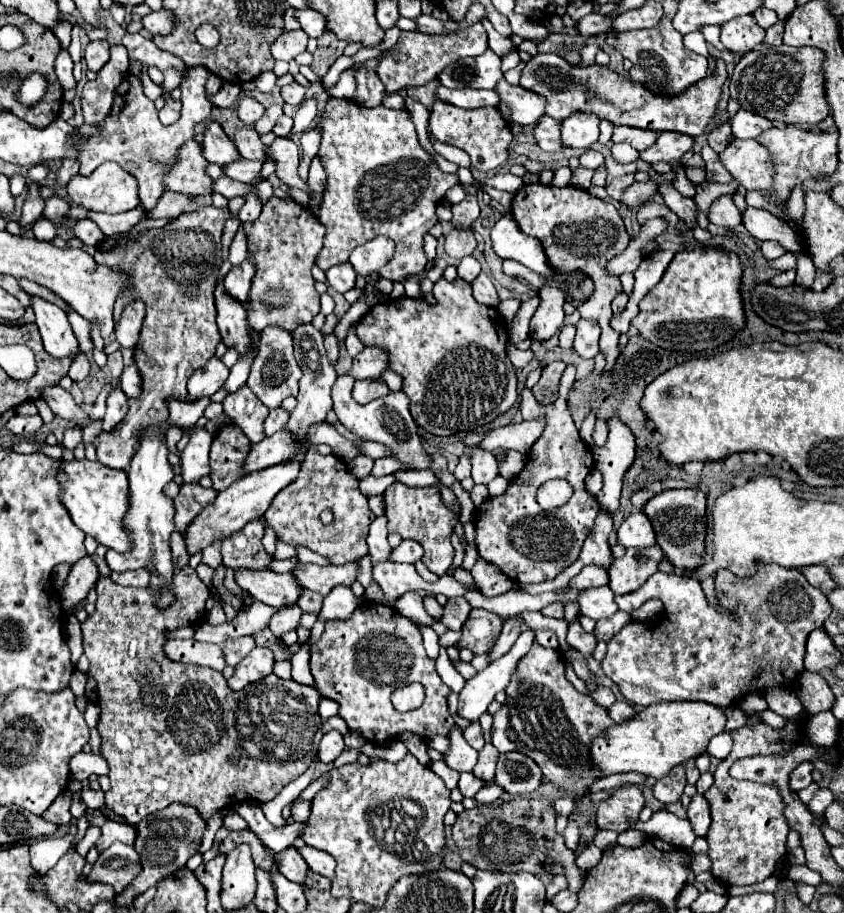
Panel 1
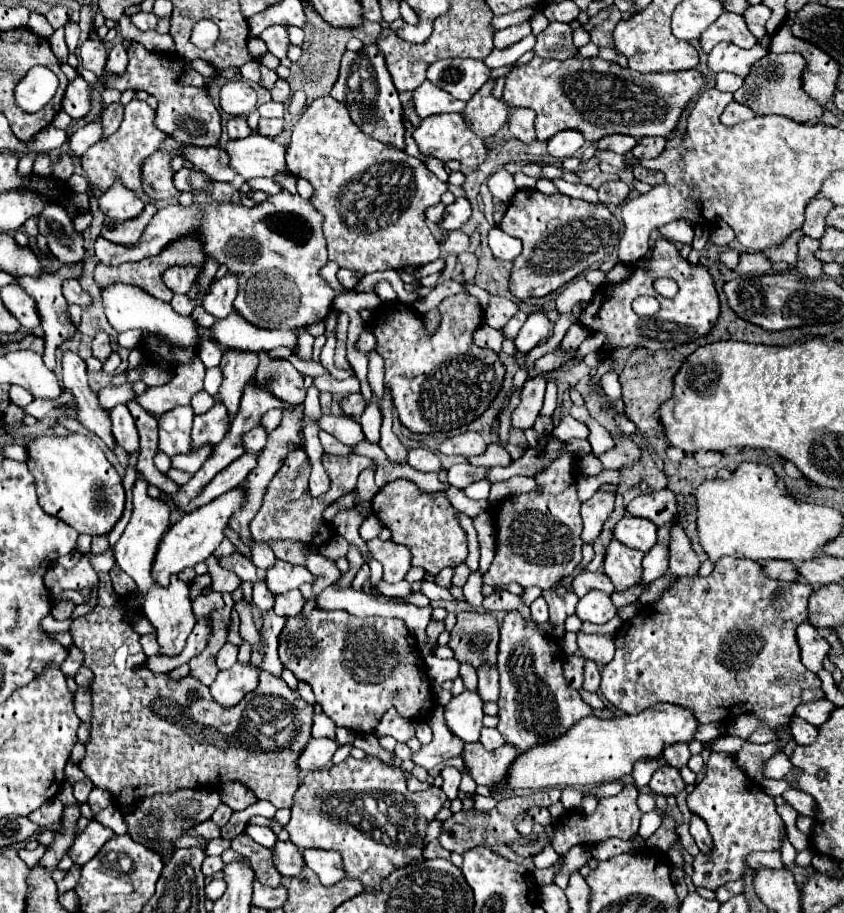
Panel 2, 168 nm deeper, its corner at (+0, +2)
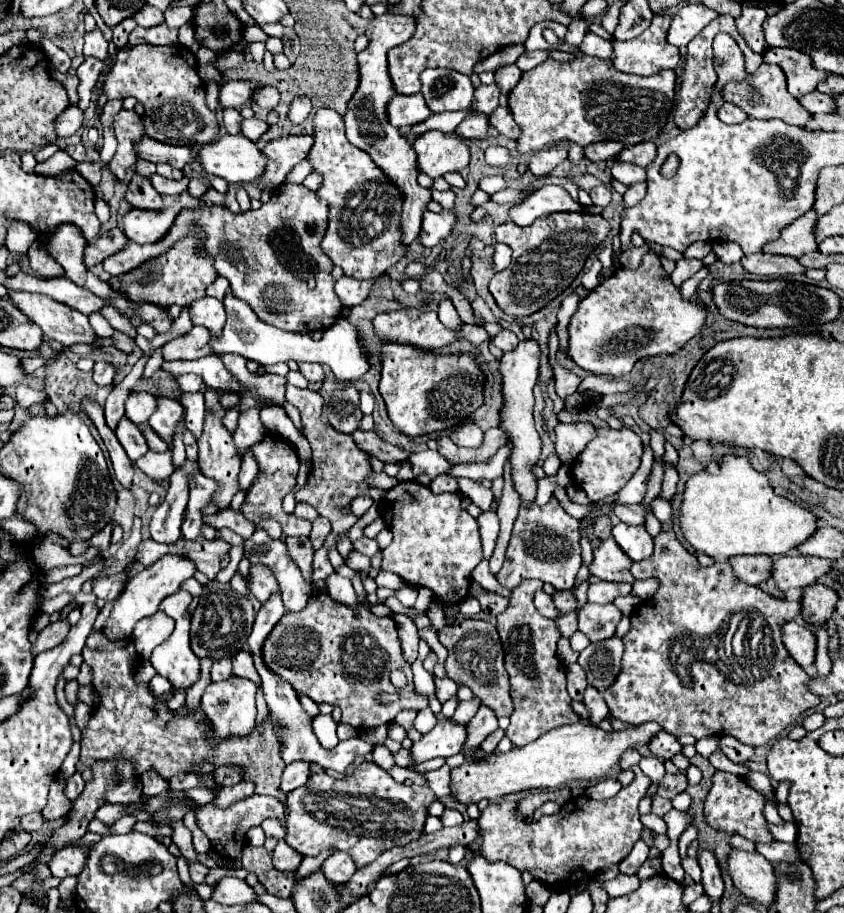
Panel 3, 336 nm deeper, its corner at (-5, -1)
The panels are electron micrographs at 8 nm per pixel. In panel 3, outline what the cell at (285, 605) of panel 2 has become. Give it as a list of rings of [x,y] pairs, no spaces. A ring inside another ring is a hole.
[[[258,528],[248,540],[244,540],[244,556],[250,564],[266,562],[274,572],[288,612],[300,612],[306,606],[312,594],[312,584],[302,578],[302,572],[294,564],[284,540],[272,540],[266,530]]]

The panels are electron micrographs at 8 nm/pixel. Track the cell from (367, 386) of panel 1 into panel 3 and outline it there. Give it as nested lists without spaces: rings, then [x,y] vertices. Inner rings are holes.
[[[354,386],[336,390],[326,408],[328,422],[332,424],[332,428],[344,434],[352,434],[362,420],[362,412],[358,406],[360,406],[360,398]]]

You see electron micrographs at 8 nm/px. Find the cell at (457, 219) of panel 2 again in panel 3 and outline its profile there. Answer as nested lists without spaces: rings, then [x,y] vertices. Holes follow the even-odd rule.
[[[426,210],[422,230],[420,230],[420,236],[418,236],[420,244],[424,248],[434,248],[452,232],[454,224],[456,224],[456,216],[450,210],[444,210],[444,212],[438,212],[438,214]]]

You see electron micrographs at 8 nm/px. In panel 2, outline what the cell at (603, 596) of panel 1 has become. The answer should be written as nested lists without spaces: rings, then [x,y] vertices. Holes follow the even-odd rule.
[[[589,591],[577,603],[577,617],[581,621],[591,621],[599,625],[599,623],[607,623],[615,615],[617,615],[617,609],[611,597],[603,591]]]

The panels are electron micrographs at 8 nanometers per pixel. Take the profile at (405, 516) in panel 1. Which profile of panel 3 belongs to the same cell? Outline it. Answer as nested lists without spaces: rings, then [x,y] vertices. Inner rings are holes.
[[[398,482],[386,492],[384,500],[378,504],[382,518],[394,534],[388,548],[382,550],[382,570],[398,574],[406,584],[416,588],[428,588],[444,606],[460,604],[470,592],[470,574],[482,560],[482,544],[478,536],[476,520],[462,510],[460,498],[456,494],[432,494],[430,488],[418,482]]]

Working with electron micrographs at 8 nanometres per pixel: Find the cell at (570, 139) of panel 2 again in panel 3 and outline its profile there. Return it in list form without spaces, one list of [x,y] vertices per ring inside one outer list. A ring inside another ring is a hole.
[[[558,142],[558,148],[550,148],[550,150],[540,150],[536,152],[530,162],[528,162],[528,170],[534,176],[546,176],[550,174],[564,158],[568,158],[568,142]]]

